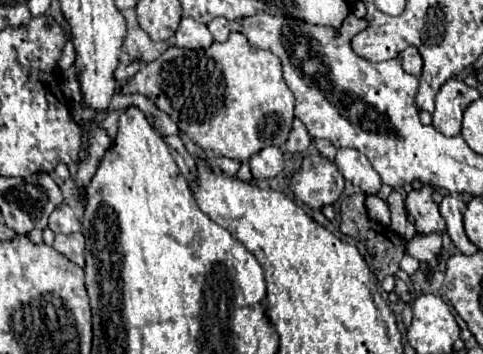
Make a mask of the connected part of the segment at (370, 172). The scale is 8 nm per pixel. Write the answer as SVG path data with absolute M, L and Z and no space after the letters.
M339 148L335 156L335 166L339 172L353 182L353 186L359 186L365 194L377 194L381 188L379 174L369 164L367 156L363 152L353 148Z

